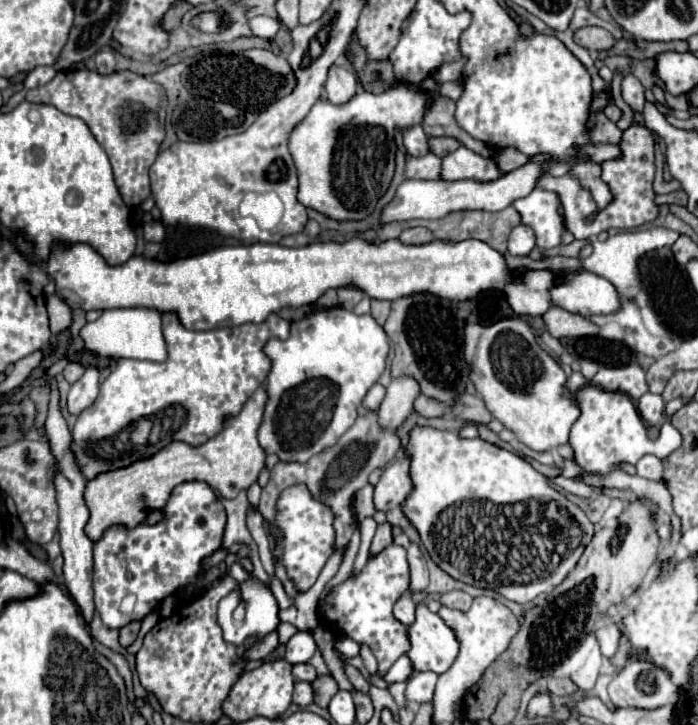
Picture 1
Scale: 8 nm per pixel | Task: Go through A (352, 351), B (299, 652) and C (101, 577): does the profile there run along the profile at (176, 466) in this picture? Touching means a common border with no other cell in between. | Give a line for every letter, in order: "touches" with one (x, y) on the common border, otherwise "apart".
A: touches (261, 422)
B: apart
C: touches (191, 480)

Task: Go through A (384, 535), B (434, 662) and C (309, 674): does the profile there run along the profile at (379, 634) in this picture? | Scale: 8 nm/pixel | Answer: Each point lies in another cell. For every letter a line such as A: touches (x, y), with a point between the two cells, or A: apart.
A: touches (381, 550)
B: touches (407, 639)
C: apart

